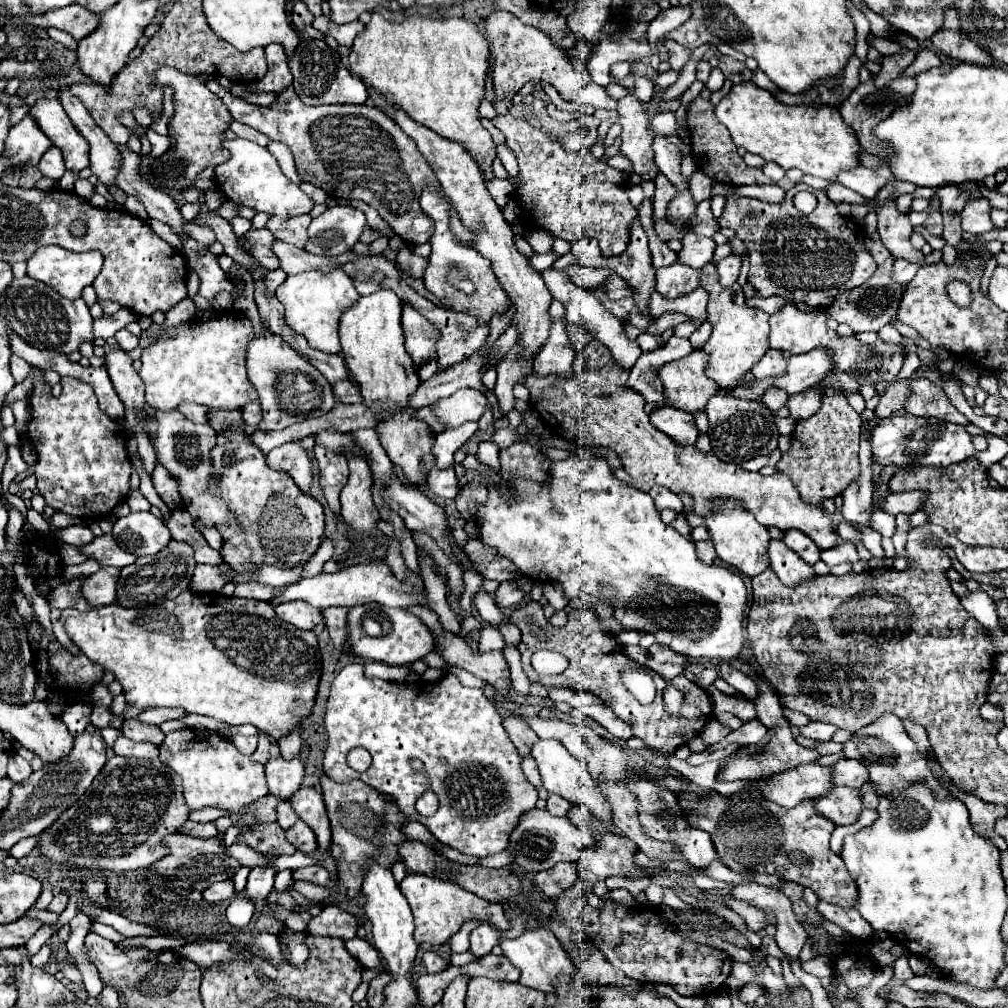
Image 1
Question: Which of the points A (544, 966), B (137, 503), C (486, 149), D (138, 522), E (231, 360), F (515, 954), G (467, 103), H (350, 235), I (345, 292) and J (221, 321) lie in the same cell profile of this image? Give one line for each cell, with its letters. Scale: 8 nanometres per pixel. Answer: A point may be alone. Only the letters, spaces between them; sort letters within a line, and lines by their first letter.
A F
B
C G
D
E J
H
I

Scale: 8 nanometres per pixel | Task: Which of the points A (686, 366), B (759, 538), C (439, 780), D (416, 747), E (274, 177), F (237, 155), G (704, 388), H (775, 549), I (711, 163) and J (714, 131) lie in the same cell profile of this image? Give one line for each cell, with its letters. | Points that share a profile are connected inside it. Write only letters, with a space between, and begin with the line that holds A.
A G
B
C D
E F
H
I J

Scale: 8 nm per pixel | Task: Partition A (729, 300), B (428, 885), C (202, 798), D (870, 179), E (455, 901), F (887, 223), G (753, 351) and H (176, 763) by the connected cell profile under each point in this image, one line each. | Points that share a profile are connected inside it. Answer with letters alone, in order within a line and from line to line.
A G
B E
C H
D
F

